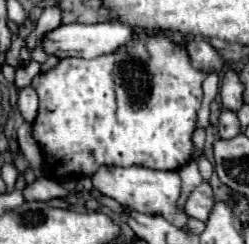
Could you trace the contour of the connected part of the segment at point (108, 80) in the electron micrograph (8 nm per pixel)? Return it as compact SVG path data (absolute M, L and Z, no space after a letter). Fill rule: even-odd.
M139 34L129 46L125 46L123 54L115 54L115 56L107 54L107 56L97 56L91 60L69 56L69 62L63 62L61 66L51 68L49 72L37 74L31 80L31 86L35 88L35 92L39 96L39 114L33 122L33 138L45 154L45 158L43 158L47 162L45 176L51 180L63 182L69 176L73 176L73 178L79 174L93 176L99 166L143 166L143 168L153 168L153 170L179 170L181 166L185 166L191 160L191 154L193 154L193 132L195 132L195 122L197 122L197 110L203 100L203 90L201 90L203 80L205 80L205 74L201 74L199 70L193 70L193 66L189 66L189 58L185 58L185 48L181 44L173 42L171 38L151 36L151 34ZM113 70L117 70L115 72L117 100L115 100L115 90L113 90Z

